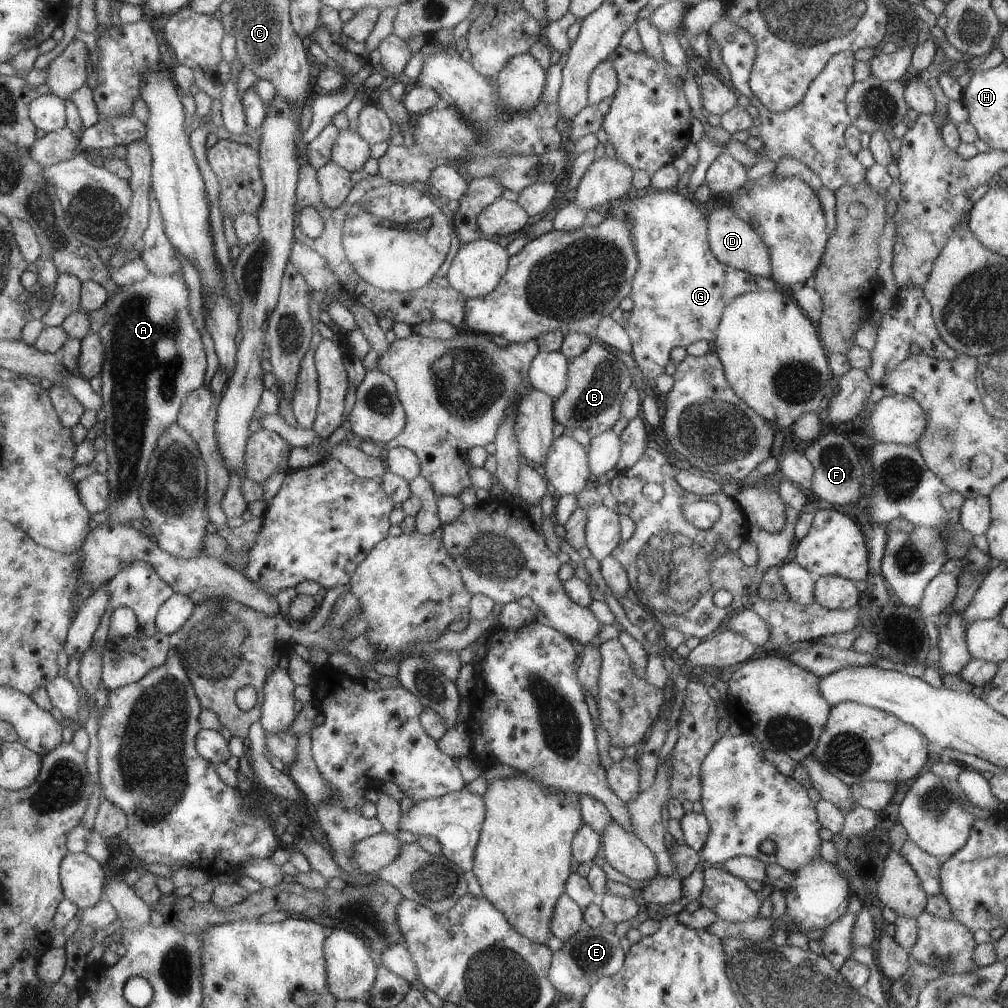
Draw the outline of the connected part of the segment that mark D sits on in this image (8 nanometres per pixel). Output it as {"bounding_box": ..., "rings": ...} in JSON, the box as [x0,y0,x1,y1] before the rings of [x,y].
{"bounding_box":[706,206,771,278],"rings":[[[728,206],[715,208],[706,216],[707,238],[713,256],[727,266],[748,272],[751,276],[770,278],[771,266],[769,253],[760,232],[743,222]]]}

